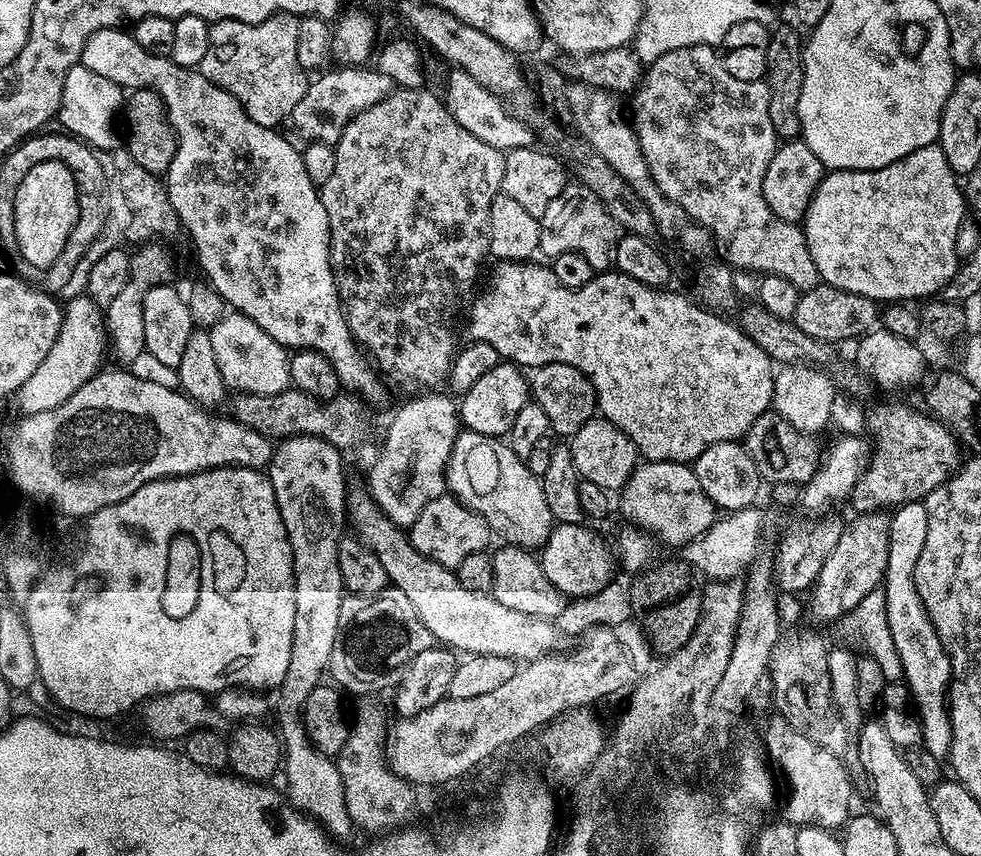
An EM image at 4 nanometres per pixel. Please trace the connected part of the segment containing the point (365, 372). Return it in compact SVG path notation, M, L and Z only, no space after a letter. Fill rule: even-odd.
M123 27L103 28L94 34L90 34L90 38L86 38L86 46L80 55L80 63L86 66L86 70L94 70L94 74L102 74L102 78L110 78L110 82L120 85L125 90L149 88L151 92L157 92L162 98L164 107L168 109L168 119L172 121L172 127L176 129L176 153L166 173L166 185L170 202L173 203L176 211L179 227L184 232L185 230L188 231L188 236L192 239L193 246L196 247L196 260L200 263L201 270L208 275L205 276L207 283L211 284L214 290L218 290L218 294L222 294L222 298L229 309L238 311L244 316L250 317L254 322L258 322L258 326L262 326L262 330L266 330L266 334L270 334L270 338L277 340L283 348L289 350L309 348L315 352L321 352L330 362L330 366L334 366L334 370L340 379L341 389L359 396L373 409L379 410L387 402L390 388L382 379L364 349L357 344L348 325L348 318L344 315L340 289L332 266L326 206L322 206L317 185L313 184L310 176L306 174L301 149L299 147L296 149L286 137L279 136L281 133L277 129L267 128L258 122L254 122L254 118L250 118L250 114L246 114L246 110L238 102L238 98L234 98L234 94L222 90L222 86L218 86L214 82L210 82L210 78L206 78L197 69L179 68L167 56L155 56L146 50L142 50L142 46L138 46L138 42L134 42L131 31L125 30Z

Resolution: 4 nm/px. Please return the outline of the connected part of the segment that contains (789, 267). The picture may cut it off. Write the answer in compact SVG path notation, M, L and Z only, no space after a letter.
M695 44L670 50L651 61L632 98L636 137L658 190L662 190L670 202L682 206L689 218L716 239L725 256L721 257L733 269L745 268L755 274L777 276L793 284L799 292L818 287L822 281L814 258L810 258L803 227L782 222L782 218L766 206L762 194L766 166L770 166L770 158L774 158L778 147L774 122L770 120L767 79L742 82L742 78L734 78L734 74L726 70L723 55L713 45Z

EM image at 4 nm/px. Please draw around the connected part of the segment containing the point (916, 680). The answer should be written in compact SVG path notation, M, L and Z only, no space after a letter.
M912 500L895 509L890 519L889 558L882 583L882 606L894 638L894 650L898 650L898 658L902 662L903 683L910 693L914 711L920 717L922 747L937 758L944 758L952 750L952 723L948 717L948 685L952 683L952 667L914 582L914 570L918 566L922 546L926 546L930 514L926 514L923 500Z

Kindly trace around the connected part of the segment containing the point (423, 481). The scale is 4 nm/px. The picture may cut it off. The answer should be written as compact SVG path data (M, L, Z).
M442 392L413 397L394 416L382 452L368 476L368 493L391 521L410 528L426 504L446 490L446 475L453 443L459 436L462 421L457 401Z

